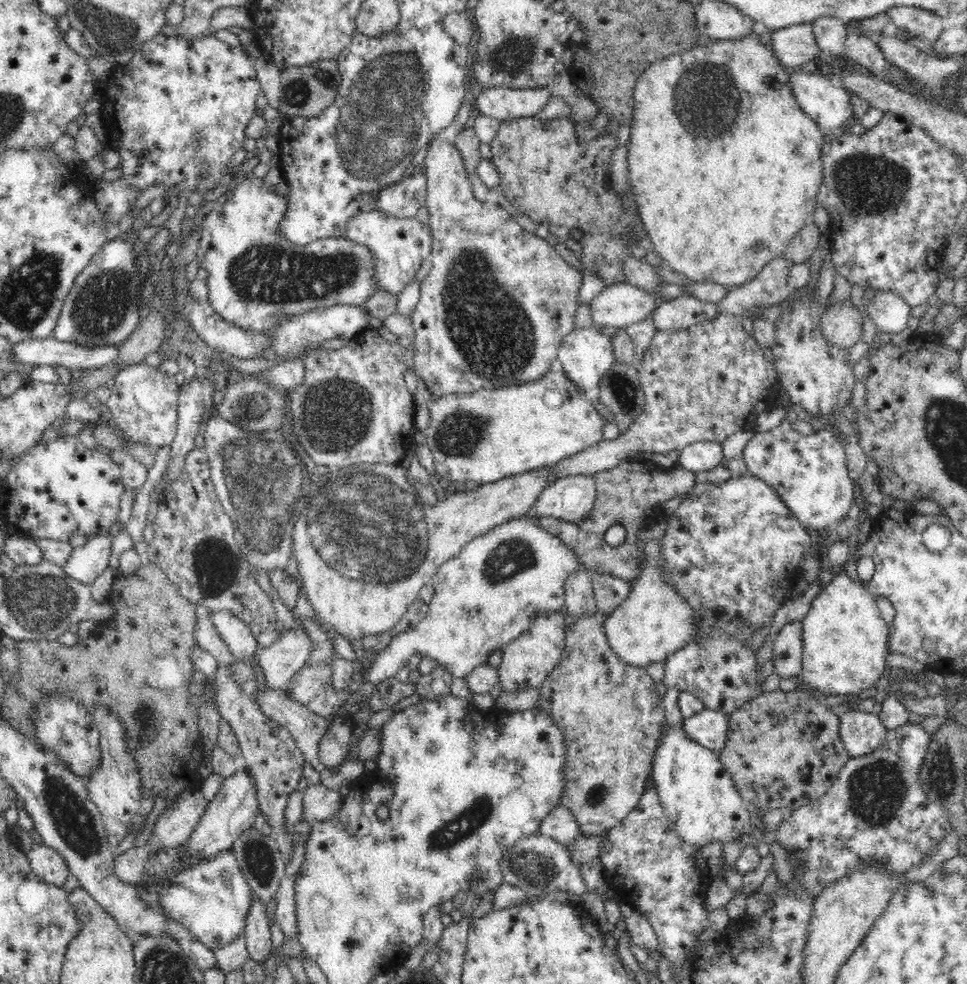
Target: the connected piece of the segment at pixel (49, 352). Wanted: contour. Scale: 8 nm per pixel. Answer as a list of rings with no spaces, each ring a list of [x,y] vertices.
[[[52,337],[30,338],[14,344],[12,361],[34,367],[60,365],[79,373],[88,368],[110,366],[118,358],[119,346],[84,346]]]

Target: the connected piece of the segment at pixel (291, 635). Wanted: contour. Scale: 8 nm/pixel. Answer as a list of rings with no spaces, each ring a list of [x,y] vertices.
[[[301,626],[297,629],[286,631],[282,637],[269,647],[258,645],[252,664],[258,669],[262,676],[261,686],[265,688],[286,689],[286,686],[290,684],[290,680],[292,680],[294,674],[296,674],[309,659],[312,647],[308,632]]]

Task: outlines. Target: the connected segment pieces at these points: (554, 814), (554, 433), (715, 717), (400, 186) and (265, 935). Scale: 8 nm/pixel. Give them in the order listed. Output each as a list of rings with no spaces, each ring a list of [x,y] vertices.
[[[562,804],[552,808],[552,812],[542,820],[537,832],[554,839],[565,847],[579,836],[583,836],[576,817]]]
[[[559,360],[553,363],[550,372],[546,372],[540,380],[490,390],[480,388],[472,394],[440,396],[430,405],[429,411],[429,427],[424,432],[425,444],[434,457],[435,473],[442,481],[449,483],[494,483],[533,468],[550,467],[604,440],[602,428],[606,419],[602,418],[600,409],[596,410],[594,402],[586,399],[585,391],[579,390],[567,378]]]
[[[704,709],[681,720],[683,731],[694,742],[718,753],[724,748],[729,727],[726,712]]]
[[[416,171],[415,175],[381,188],[376,199],[376,208],[384,214],[412,218],[426,204],[427,190],[427,176]]]
[[[253,894],[243,935],[245,936],[249,958],[262,966],[265,966],[269,959],[270,950],[274,950],[269,927],[266,907],[264,907],[262,899]]]

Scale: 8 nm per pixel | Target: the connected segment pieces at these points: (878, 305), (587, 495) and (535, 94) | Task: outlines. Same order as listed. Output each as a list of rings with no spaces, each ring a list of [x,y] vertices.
[[[876,291],[865,307],[869,325],[888,333],[899,333],[907,327],[911,306],[890,291]]]
[[[570,475],[547,487],[534,504],[539,516],[558,518],[566,523],[584,520],[596,502],[593,475]]]
[[[490,87],[482,89],[476,97],[477,109],[484,116],[503,121],[523,116],[534,117],[540,112],[552,94],[548,89],[514,89]]]

